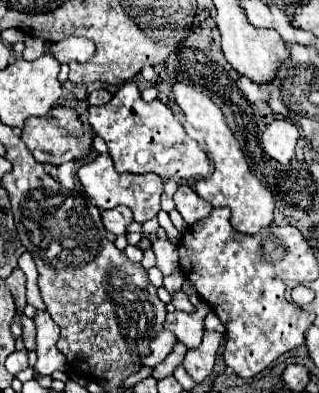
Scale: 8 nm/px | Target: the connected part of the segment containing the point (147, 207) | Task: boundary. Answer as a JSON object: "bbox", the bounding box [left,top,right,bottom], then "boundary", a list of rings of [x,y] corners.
{"bbox":[79,153,163,223],"boundary":[[[107,153],[99,155],[95,161],[85,163],[79,169],[79,181],[85,187],[87,195],[93,199],[93,203],[105,211],[105,209],[115,209],[119,205],[125,205],[131,209],[133,213],[133,221],[137,223],[145,223],[153,217],[157,217],[159,213],[159,197],[163,193],[163,179],[155,173],[147,173],[147,175],[131,175],[131,173],[117,173],[113,167],[113,161]]]}

